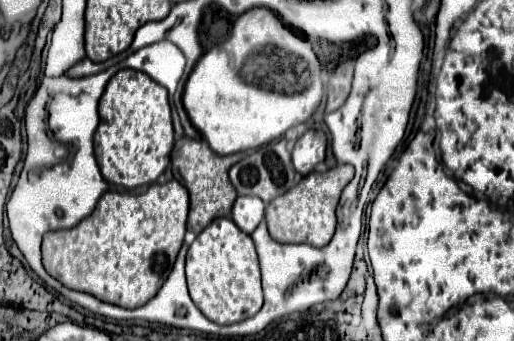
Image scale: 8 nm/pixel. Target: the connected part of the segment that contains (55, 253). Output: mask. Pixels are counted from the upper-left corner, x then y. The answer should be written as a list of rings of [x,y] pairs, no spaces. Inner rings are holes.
[[[169,181],[163,185],[153,183],[143,193],[107,191],[99,199],[97,209],[89,217],[85,217],[79,225],[75,225],[73,229],[51,231],[43,237],[43,267],[51,277],[61,281],[69,289],[89,293],[101,301],[125,309],[135,309],[139,305],[145,305],[167,281],[175,257],[183,245],[187,211],[189,195],[187,189],[177,181]]]

